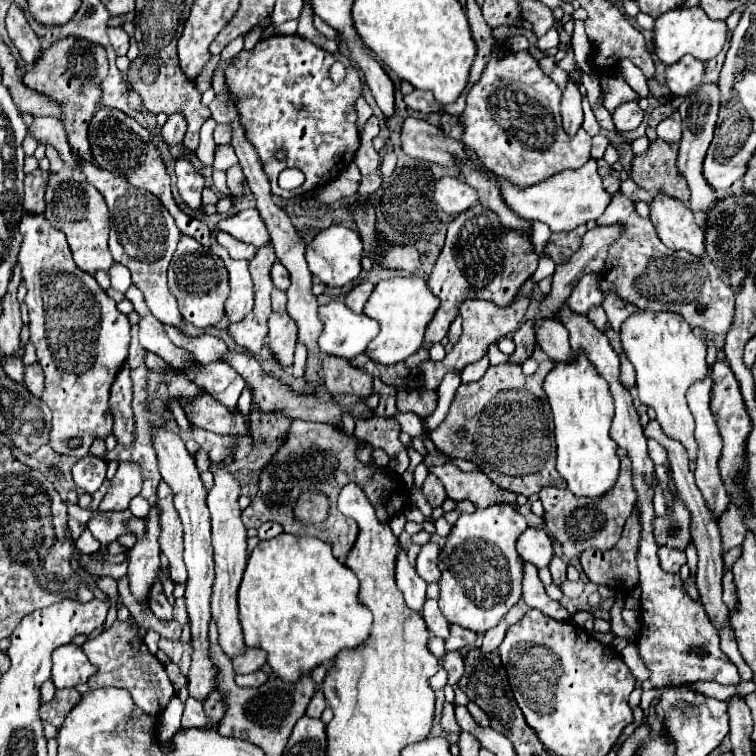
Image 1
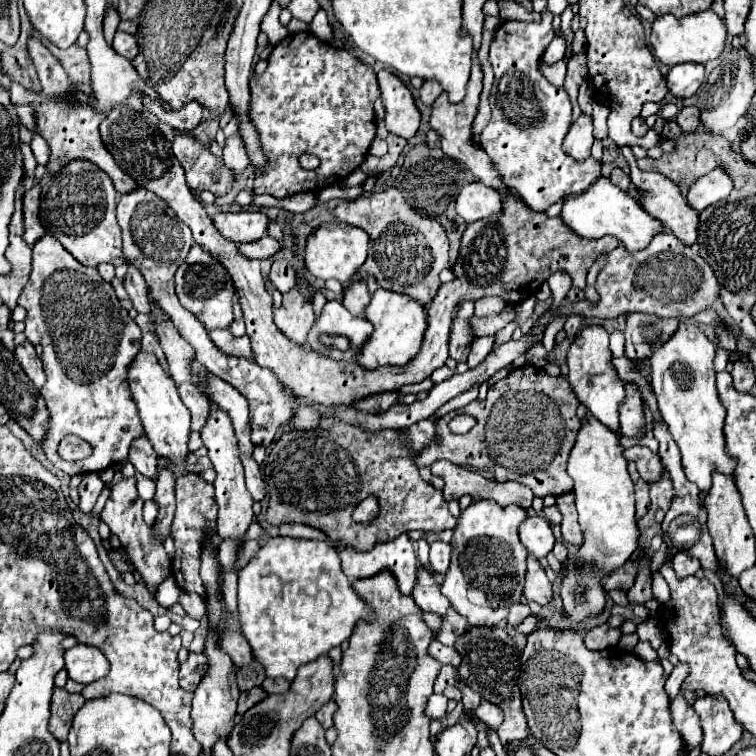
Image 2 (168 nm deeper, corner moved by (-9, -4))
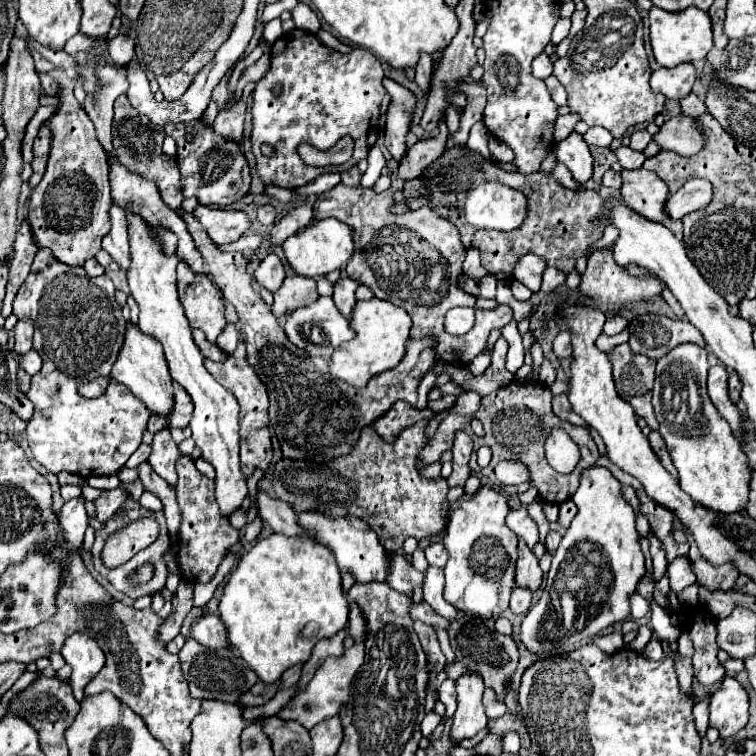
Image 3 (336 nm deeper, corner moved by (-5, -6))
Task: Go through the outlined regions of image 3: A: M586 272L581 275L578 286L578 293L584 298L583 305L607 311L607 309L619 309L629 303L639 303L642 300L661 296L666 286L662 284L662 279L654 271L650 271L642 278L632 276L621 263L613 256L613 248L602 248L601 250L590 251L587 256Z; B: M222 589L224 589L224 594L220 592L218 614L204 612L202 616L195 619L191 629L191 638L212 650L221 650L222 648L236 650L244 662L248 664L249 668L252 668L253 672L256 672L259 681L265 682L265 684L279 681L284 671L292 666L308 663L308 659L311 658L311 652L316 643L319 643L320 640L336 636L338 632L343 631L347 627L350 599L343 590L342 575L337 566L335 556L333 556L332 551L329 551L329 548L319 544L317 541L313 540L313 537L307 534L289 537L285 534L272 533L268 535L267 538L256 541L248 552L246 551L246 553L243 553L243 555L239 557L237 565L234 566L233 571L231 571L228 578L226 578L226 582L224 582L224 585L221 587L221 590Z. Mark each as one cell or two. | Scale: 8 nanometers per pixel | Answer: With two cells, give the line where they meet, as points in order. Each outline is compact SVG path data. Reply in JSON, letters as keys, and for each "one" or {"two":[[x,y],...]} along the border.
{"A":"one","B":{"two":[[218,614],[223,622],[228,641],[233,648]]}}

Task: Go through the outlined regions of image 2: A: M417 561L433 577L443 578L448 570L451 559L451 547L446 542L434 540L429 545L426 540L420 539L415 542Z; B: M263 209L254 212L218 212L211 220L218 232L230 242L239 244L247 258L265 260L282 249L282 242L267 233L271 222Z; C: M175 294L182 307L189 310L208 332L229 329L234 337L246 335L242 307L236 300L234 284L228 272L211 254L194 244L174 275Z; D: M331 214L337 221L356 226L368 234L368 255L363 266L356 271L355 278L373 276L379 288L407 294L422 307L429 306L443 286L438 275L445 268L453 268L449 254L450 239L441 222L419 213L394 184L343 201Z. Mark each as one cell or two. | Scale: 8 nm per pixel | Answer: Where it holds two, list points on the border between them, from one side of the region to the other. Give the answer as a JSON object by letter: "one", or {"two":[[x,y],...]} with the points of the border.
{"A":{"two":[[429,545],[428,560],[436,576]]},"B":{"two":[[266,232],[263,236],[251,242],[239,244]]},"C":{"two":[[235,299],[232,302],[232,320],[229,328]]},"D":"one"}

